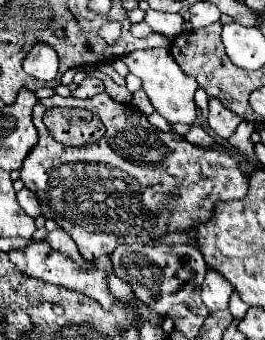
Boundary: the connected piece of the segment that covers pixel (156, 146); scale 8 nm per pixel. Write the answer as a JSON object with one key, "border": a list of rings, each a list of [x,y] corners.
{"border":[[[102,93],[102,119],[104,119],[104,125],[106,125],[106,133],[100,141],[96,143],[90,143],[90,145],[84,145],[84,147],[64,147],[62,143],[56,143],[56,139],[52,139],[52,135],[48,135],[46,131],[46,125],[42,121],[46,109],[50,107],[48,99],[42,99],[36,103],[34,107],[34,125],[38,129],[38,143],[36,147],[32,147],[32,151],[26,155],[24,163],[22,163],[22,169],[20,169],[20,179],[24,181],[26,189],[30,189],[36,199],[40,199],[40,207],[42,207],[42,215],[46,219],[52,219],[56,221],[72,239],[74,243],[78,245],[80,253],[84,259],[98,259],[100,255],[110,255],[118,245],[122,243],[152,243],[156,239],[160,239],[162,235],[166,233],[172,233],[172,231],[190,231],[192,225],[196,221],[206,221],[210,215],[212,215],[212,209],[218,201],[232,201],[232,199],[244,199],[246,193],[248,193],[248,175],[242,173],[240,165],[240,157],[238,155],[232,155],[228,147],[200,147],[200,145],[192,145],[188,143],[182,135],[174,133],[174,131],[160,131],[158,127],[154,127],[150,121],[148,121],[148,115],[144,115],[142,111],[138,111],[136,107],[132,109],[130,103],[118,103],[114,101],[112,97],[108,97],[106,93]]]}

